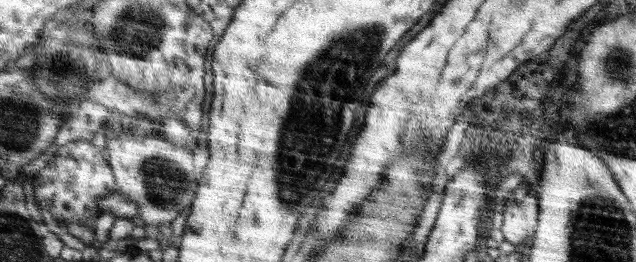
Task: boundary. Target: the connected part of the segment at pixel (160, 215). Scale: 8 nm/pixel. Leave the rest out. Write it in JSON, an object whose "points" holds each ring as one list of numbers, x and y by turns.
{"points":[[104,123,102,129,106,133,107,162,114,175,116,191,120,191,122,197,126,197,126,199,130,199,138,205,140,219,146,225,171,227,172,221,178,215,188,217,199,186,198,178,201,170,200,165,195,161,196,152,182,146,170,144,166,138,160,136,139,138,114,134,106,127,106,123]]}

